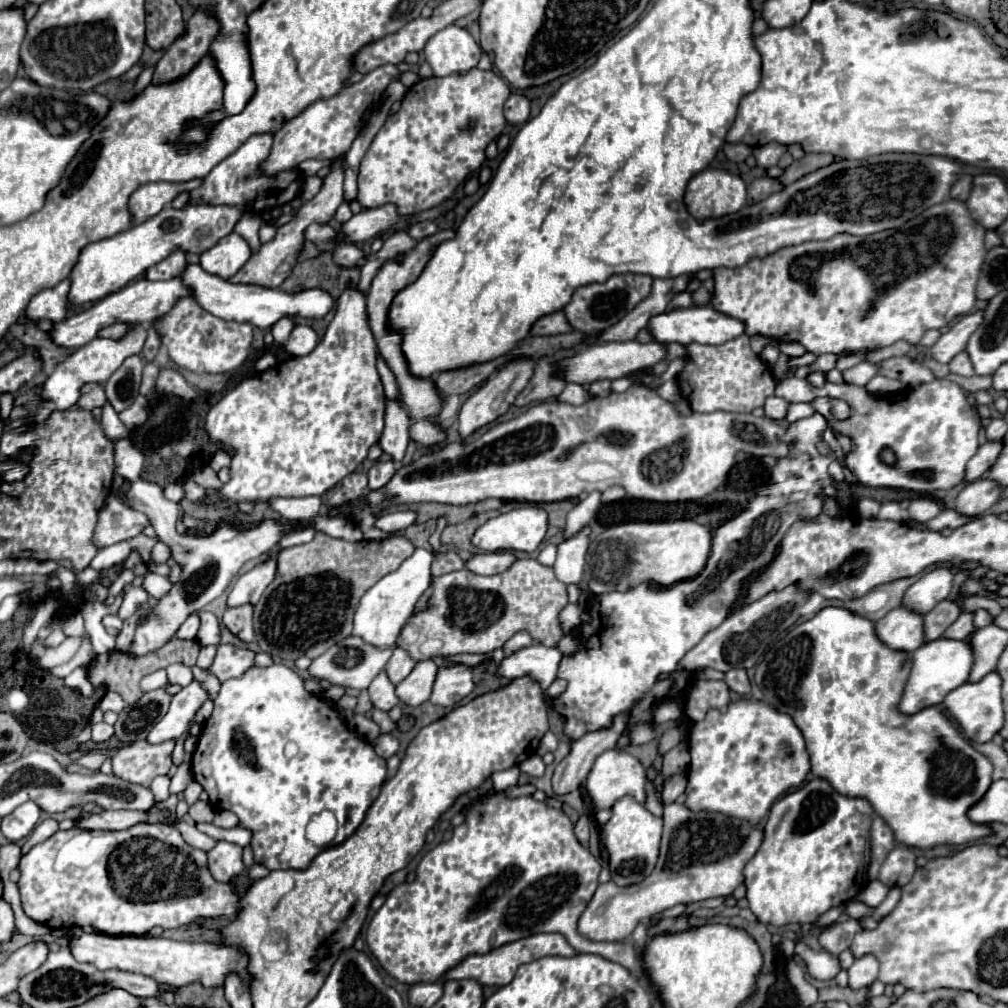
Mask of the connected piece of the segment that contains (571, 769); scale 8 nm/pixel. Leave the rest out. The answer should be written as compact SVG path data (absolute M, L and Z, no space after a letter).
M617 717L609 731L589 733L571 743L571 753L555 767L553 773L555 795L569 793L587 779L597 755L615 747L617 735L621 735L621 727L625 727L625 717Z

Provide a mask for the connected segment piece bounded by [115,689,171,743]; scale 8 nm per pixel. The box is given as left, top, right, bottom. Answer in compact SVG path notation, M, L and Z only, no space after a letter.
M165 689L143 693L143 697L133 707L125 707L119 713L119 719L115 723L115 737L121 743L131 743L139 737L145 739L151 727L165 715L169 699L171 695Z

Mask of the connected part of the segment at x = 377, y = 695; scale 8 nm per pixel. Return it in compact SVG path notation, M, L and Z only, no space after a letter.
M381 673L377 675L377 679L373 679L373 683L369 685L369 695L373 705L381 711L391 711L399 703L399 697L395 695L395 685L389 681L387 673Z

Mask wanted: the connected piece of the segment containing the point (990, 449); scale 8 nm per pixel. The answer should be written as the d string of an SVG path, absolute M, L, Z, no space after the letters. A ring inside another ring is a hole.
M985 443L985 445L981 445L979 451L975 453L975 457L967 463L965 479L969 479L969 483L971 483L973 479L983 477L991 469L991 465L995 463L999 451L1001 451L1001 443Z

